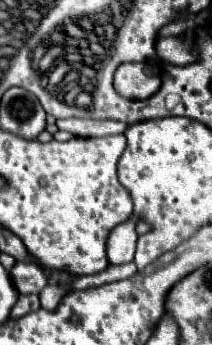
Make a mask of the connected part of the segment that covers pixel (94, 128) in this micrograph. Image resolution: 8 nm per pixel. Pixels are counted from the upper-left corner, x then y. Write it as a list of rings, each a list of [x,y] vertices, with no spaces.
[[[59,119],[57,127],[73,133],[75,137],[107,137],[124,133],[127,125],[114,120]]]

